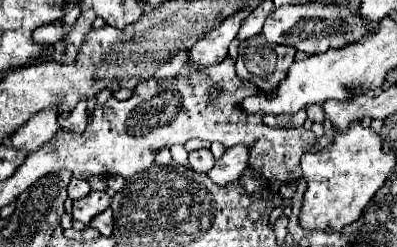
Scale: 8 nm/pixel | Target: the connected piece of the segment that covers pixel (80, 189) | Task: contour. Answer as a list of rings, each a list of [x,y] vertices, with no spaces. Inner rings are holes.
[[[71,179],[67,195],[69,195],[69,199],[79,199],[79,197],[85,197],[89,191],[91,191],[91,187],[85,179]]]

